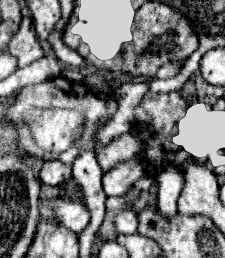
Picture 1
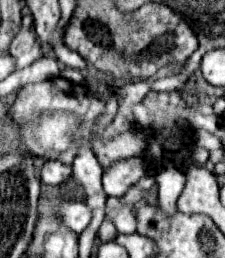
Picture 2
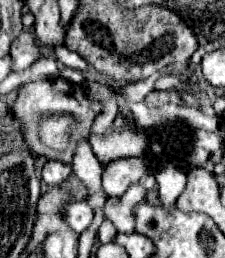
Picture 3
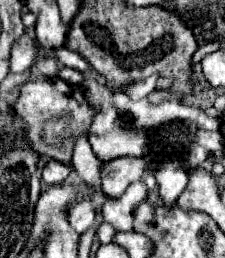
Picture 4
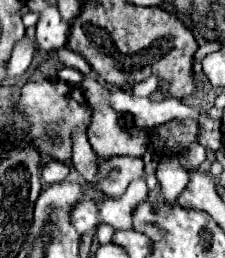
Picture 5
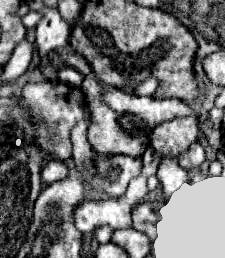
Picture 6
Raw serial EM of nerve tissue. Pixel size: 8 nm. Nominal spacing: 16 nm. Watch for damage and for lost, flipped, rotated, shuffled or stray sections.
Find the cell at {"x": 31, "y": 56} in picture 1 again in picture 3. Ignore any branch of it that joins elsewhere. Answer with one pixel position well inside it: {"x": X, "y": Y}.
{"x": 24, "y": 50}

